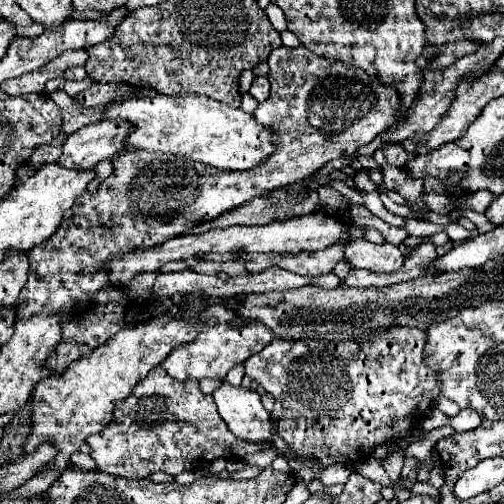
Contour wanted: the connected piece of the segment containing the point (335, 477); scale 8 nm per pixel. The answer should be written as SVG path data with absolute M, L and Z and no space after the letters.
M333 464L328 470L324 470L324 474L320 476L320 482L322 482L325 487L343 484L347 482L351 472L352 468L350 465Z

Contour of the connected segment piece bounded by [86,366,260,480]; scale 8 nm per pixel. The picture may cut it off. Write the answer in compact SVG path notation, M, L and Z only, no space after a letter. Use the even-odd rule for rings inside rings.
M156 366L142 382L138 382L128 398L116 402L112 422L102 432L88 436L86 442L90 444L90 456L102 472L128 480L148 478L154 472L166 472L170 476L176 476L184 470L196 472L220 456L226 460L244 460L246 454L260 450L260 446L252 446L234 438L234 434L228 430L228 426L224 426L224 420L216 412L214 398L200 390L198 380L180 382L168 376L162 366Z

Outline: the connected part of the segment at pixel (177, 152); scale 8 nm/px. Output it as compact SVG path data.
M148 96L148 98L130 98L124 102L110 102L108 104L106 118L128 118L136 130L132 136L128 136L126 146L128 148L140 148L140 150L154 150L174 156L184 156L188 160L196 160L220 170L250 170L258 164L262 164L272 152L276 144L276 134L272 128L262 126L252 114L246 114L242 108L232 108L228 104L216 102L206 96Z

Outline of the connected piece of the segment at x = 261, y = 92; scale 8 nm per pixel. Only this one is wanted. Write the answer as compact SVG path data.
M258 76L252 86L250 86L250 94L258 100L258 102L264 102L268 96L270 96L270 82L266 76Z

